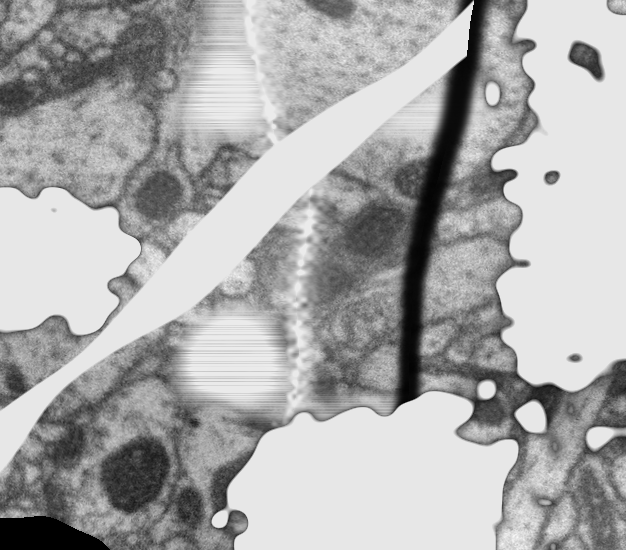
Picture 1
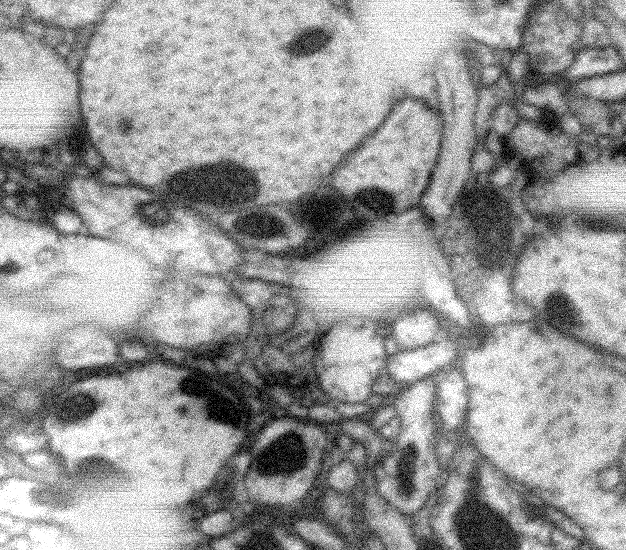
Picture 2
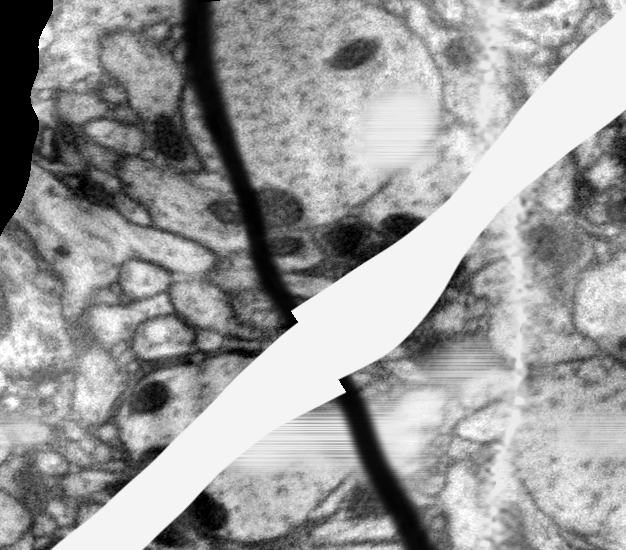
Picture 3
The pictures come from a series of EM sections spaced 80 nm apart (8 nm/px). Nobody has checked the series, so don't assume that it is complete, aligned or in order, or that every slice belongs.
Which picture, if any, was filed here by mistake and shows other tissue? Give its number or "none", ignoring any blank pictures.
none

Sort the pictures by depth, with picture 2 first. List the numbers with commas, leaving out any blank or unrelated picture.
2, 3, 1

